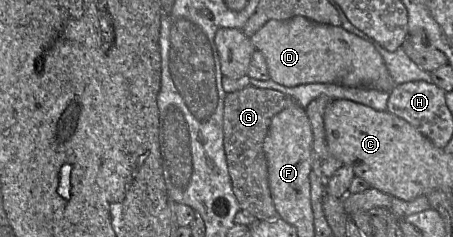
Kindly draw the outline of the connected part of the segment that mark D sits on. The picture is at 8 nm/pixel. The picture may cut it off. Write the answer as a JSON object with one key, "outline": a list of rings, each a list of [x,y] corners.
{"outline":[[[295,16],[287,20],[268,21],[250,40],[265,57],[270,79],[286,87],[323,83],[390,93],[396,86],[375,46],[341,26],[320,24]]]}

